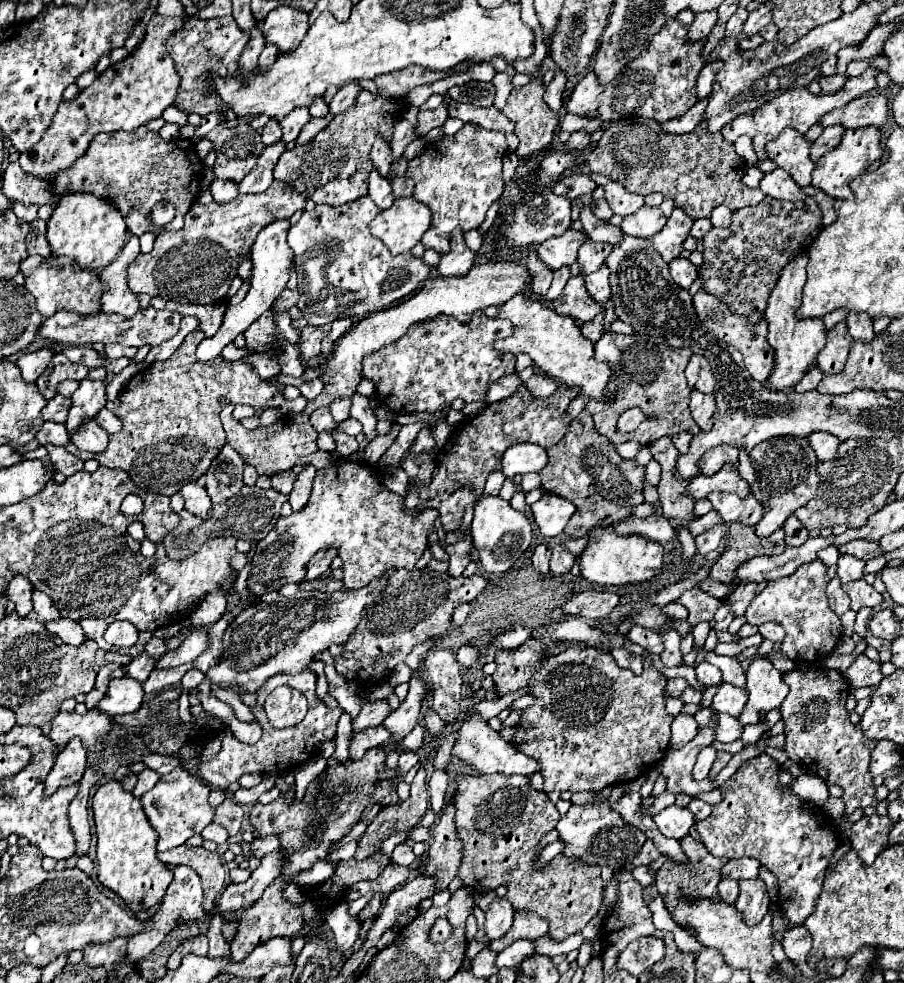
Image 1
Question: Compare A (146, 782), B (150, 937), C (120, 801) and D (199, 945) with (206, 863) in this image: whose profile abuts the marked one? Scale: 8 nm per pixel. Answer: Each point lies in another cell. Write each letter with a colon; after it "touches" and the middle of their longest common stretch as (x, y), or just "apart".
A: apart
B: touches (200, 880)
C: touches (160, 859)
D: apart

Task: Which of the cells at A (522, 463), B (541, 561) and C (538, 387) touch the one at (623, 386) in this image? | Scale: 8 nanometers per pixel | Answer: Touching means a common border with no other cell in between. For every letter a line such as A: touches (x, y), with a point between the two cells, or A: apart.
A: apart
B: apart
C: apart

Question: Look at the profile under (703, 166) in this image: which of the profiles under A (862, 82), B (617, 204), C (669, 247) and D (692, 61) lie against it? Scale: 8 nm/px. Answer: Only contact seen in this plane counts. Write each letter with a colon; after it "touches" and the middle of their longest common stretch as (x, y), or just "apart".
A: touches (724, 139)
B: touches (617, 183)
C: touches (685, 212)
D: touches (636, 116)

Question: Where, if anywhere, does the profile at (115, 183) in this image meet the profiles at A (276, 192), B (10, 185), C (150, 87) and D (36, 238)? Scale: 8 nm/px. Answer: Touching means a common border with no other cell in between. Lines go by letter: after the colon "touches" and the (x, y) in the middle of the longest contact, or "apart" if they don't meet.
A: touches (181, 226)
B: touches (54, 191)
C: touches (93, 139)
D: apart

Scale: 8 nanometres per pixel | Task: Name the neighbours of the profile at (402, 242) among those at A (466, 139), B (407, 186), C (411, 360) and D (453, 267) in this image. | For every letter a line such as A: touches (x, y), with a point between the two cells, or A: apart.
A: touches (431, 215)
B: touches (403, 196)
C: apart
D: apart

